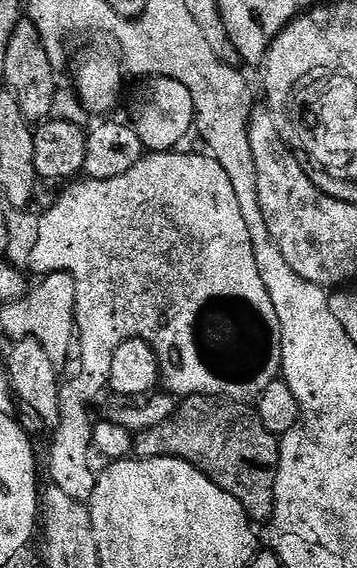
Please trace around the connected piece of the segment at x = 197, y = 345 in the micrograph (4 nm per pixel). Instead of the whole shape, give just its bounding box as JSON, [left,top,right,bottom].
[28,153,281,503]

